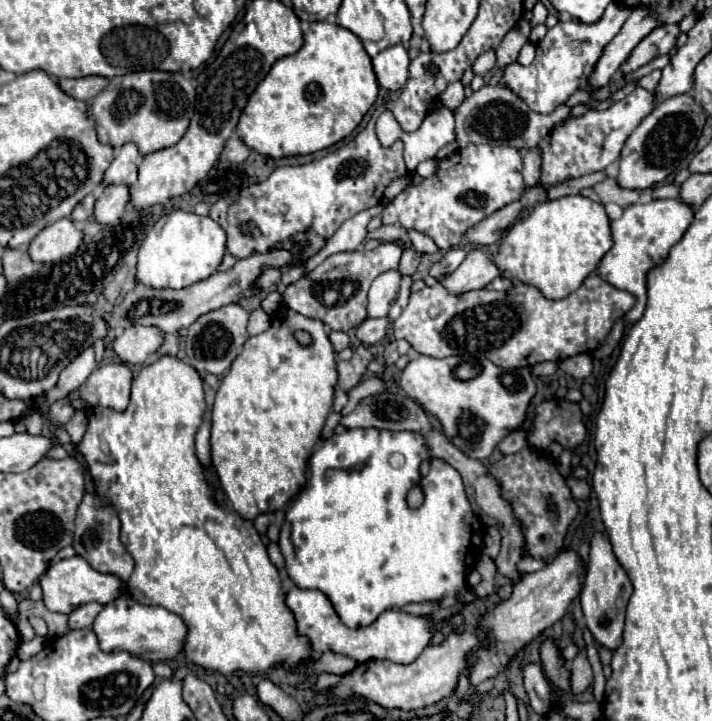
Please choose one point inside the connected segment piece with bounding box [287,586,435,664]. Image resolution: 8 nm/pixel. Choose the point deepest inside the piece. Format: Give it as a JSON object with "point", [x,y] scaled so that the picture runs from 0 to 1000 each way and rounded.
{"point":[558,882]}

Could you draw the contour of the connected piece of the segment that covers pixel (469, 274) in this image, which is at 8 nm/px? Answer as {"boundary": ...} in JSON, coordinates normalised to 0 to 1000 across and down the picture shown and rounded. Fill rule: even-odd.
{"boundary":[[[662,347],[647,363],[647,369],[617,391],[631,408],[647,411],[653,405],[681,399],[698,383],[704,383],[704,374],[692,366],[690,352],[681,347]]]}

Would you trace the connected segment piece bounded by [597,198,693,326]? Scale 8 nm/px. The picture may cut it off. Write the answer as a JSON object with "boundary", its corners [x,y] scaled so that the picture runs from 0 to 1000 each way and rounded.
{"boundary":[[[951,275],[945,277],[914,277],[909,283],[889,283],[875,291],[875,300],[869,305],[858,308],[858,330],[861,344],[844,358],[838,380],[855,391],[861,399],[881,402],[892,411],[892,424],[875,438],[875,447],[881,452],[892,449],[906,430],[906,377],[917,372],[917,366],[928,366],[934,358],[934,350],[956,333],[962,325],[962,316],[968,316],[968,305],[973,305],[973,294],[962,288],[962,283],[951,283]]]}

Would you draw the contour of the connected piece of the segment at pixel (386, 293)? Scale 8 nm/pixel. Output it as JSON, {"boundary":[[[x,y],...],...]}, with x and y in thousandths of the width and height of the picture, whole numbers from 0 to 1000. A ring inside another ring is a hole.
{"boundary":[[[558,374],[552,377],[541,377],[535,380],[518,402],[518,441],[541,441],[549,422],[558,416],[560,408],[560,391],[563,391],[563,380]]]}

